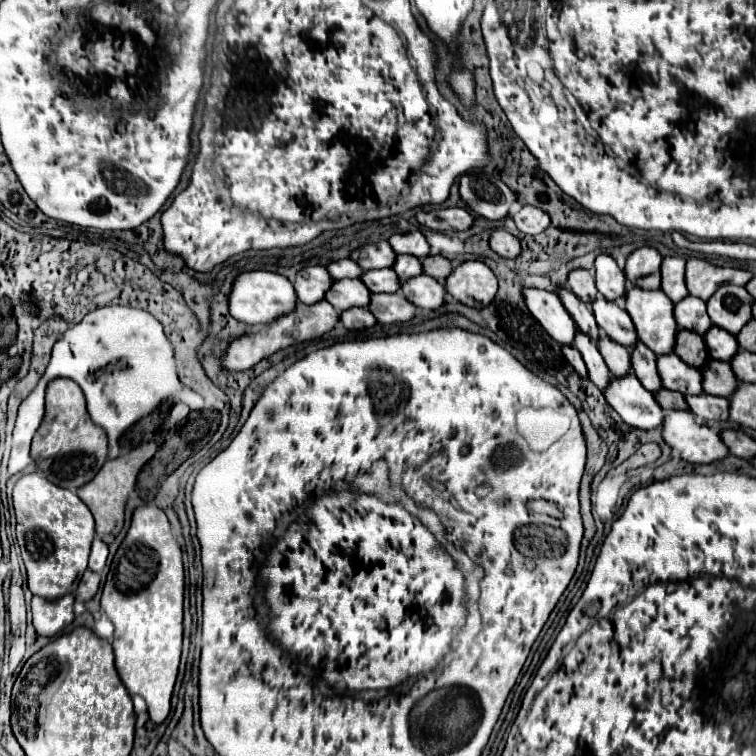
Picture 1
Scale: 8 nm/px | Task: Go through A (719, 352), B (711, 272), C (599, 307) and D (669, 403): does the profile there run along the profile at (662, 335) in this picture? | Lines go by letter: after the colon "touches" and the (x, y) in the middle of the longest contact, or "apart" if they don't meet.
A: apart
B: apart
C: touches (632, 323)
D: apart

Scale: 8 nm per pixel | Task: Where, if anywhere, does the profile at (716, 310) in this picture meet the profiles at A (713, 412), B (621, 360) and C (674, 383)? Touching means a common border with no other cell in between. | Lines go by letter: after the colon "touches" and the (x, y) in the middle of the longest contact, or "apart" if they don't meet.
A: apart
B: apart
C: apart

